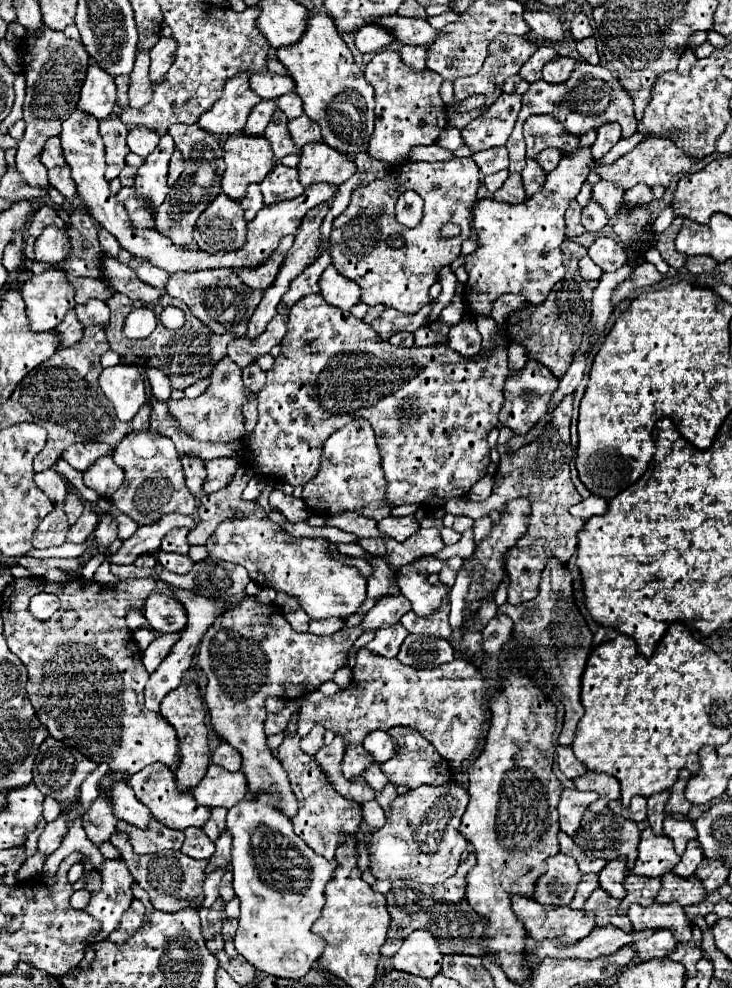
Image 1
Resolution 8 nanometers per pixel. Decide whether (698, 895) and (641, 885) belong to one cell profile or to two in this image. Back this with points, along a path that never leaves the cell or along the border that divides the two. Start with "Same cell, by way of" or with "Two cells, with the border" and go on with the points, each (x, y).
Two cells, with the border (656, 901), (655, 898), (657, 897), (657, 894), (659, 893), (659, 890), (662, 886), (661, 877)

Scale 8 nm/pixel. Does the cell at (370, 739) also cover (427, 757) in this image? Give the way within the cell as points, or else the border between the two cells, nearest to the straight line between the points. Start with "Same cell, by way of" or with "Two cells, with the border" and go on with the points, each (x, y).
Two cells, with the border (379, 764), (396, 756), (398, 750), (396, 740), (388, 731)

